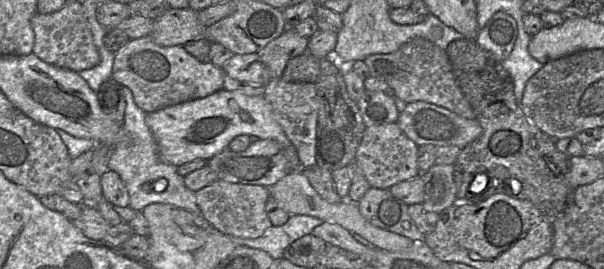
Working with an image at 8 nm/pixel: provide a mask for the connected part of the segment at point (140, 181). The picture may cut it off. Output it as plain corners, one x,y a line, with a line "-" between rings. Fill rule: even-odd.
124,87
123,94
126,100
124,139
113,146
107,166
109,170
118,173
124,182
130,197
129,207
142,212
149,204
165,203
201,214
196,202
196,192
185,186
184,177
177,173
178,166
167,164
160,159
157,142
145,122
147,113
136,105
129,88

